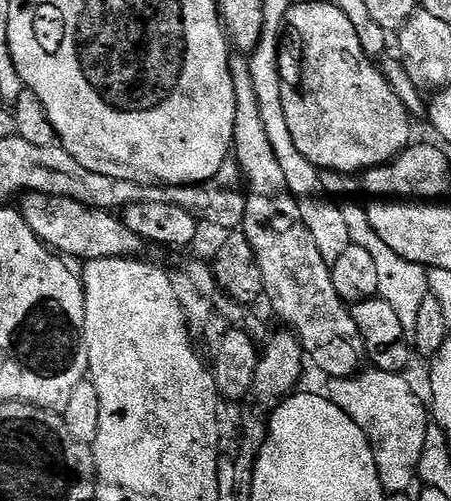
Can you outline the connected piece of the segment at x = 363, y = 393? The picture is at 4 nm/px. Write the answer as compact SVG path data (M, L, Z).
M365 370L351 379L331 380L332 402L338 404L366 433L374 449L374 461L378 465L380 478L413 479L418 475L418 461L422 461L422 449L426 445L426 429L430 426L430 415L412 392L403 374L394 371Z

